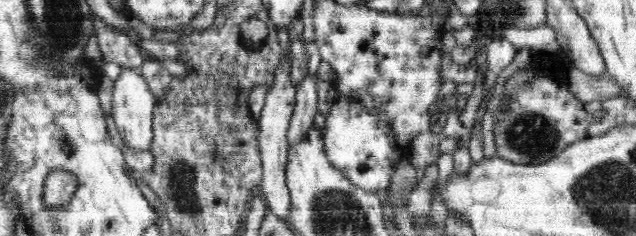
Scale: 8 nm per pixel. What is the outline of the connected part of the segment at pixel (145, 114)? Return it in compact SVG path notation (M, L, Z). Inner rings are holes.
M122 68L122 73L115 81L112 92L112 117L124 140L125 149L150 151L153 138L153 121L156 109L155 96L150 92L148 83L139 68Z

